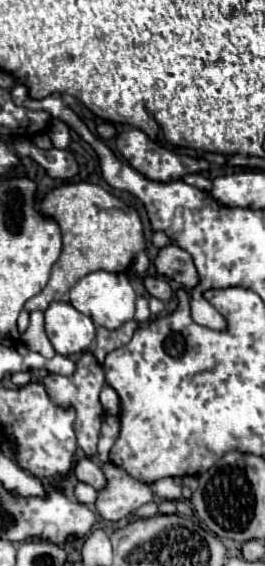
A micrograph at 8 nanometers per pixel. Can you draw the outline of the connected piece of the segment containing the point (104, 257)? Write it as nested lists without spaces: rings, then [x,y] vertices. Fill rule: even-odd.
[[[77,182],[77,184],[63,184],[51,190],[43,204],[41,212],[55,218],[63,232],[63,252],[51,270],[51,280],[47,286],[25,302],[25,310],[41,310],[45,312],[51,302],[65,300],[69,288],[81,280],[83,276],[105,270],[105,272],[125,272],[131,268],[131,262],[137,252],[147,250],[143,224],[135,208],[123,204],[119,198],[109,194],[97,184]]]

